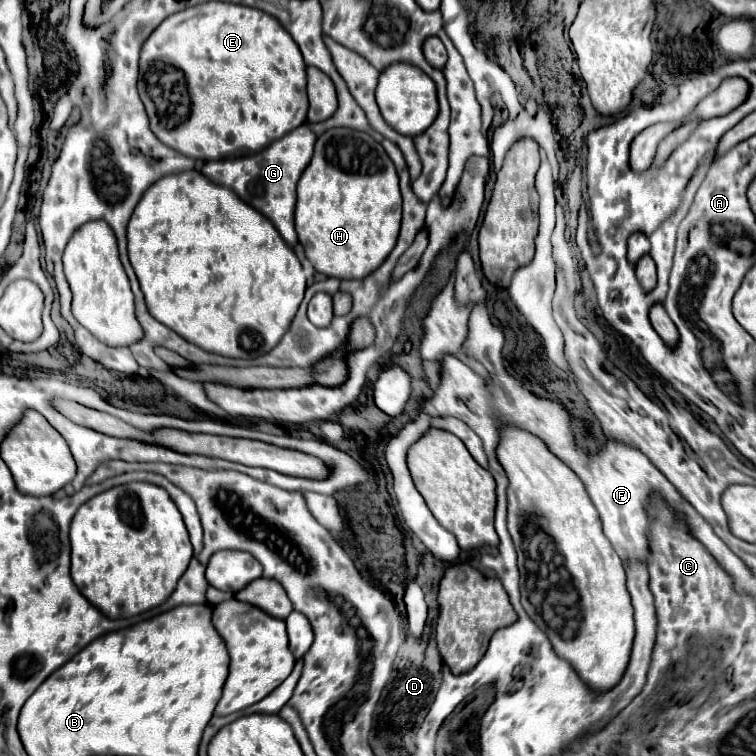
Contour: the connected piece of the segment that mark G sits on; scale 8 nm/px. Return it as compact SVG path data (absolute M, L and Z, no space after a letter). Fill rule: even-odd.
M303 124L257 154L233 158L233 160L205 162L201 172L209 180L215 180L215 184L223 184L235 190L235 194L243 202L251 204L255 210L259 210L275 224L275 228L279 230L279 234L289 246L295 246L297 232L295 232L293 216L295 216L295 202L297 202L297 182L303 170L307 168L307 164L311 162L311 156L315 152L315 140L317 134L307 124Z

